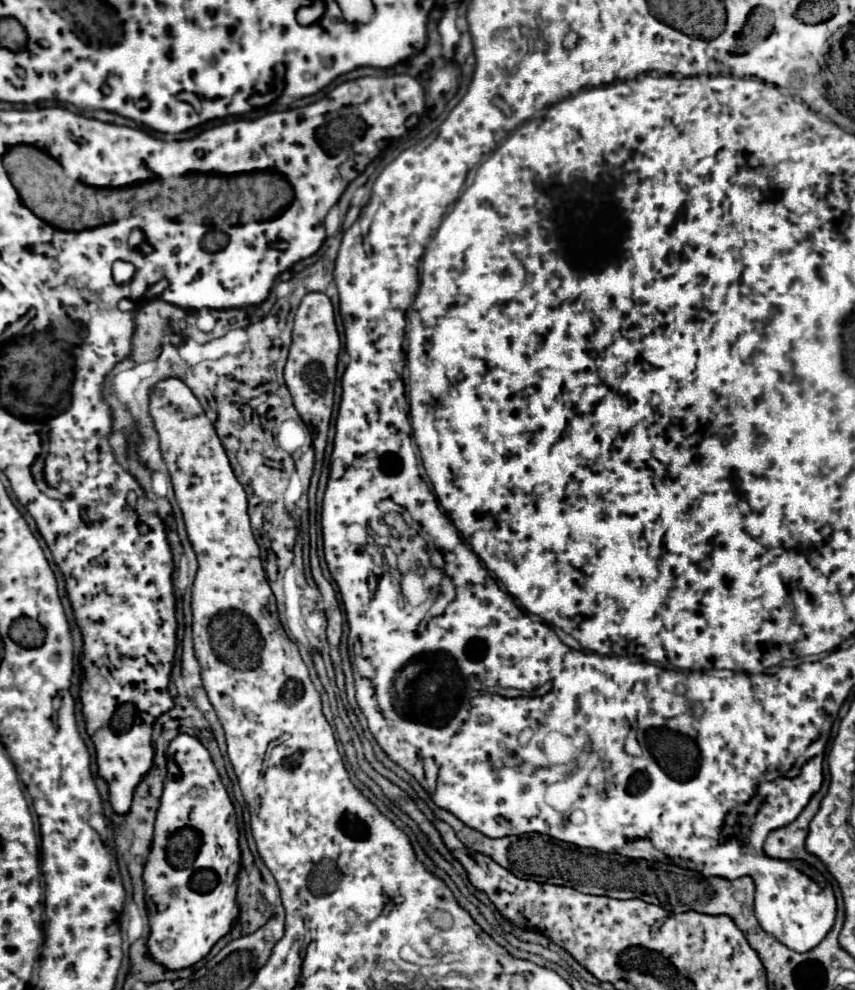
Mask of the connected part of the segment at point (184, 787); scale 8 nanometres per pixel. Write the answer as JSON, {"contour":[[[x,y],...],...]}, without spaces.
{"contour":[[[178,735],[170,743],[168,753],[178,767],[178,775],[168,777],[164,785],[160,809],[156,815],[154,841],[148,855],[148,863],[144,867],[144,883],[146,899],[156,905],[156,913],[150,917],[152,933],[148,939],[148,953],[154,961],[176,971],[192,967],[202,957],[206,957],[212,945],[220,937],[224,937],[238,919],[236,883],[228,883],[228,869],[230,865],[234,865],[234,861],[240,863],[240,847],[234,805],[218,777],[208,749],[192,735]]]}

